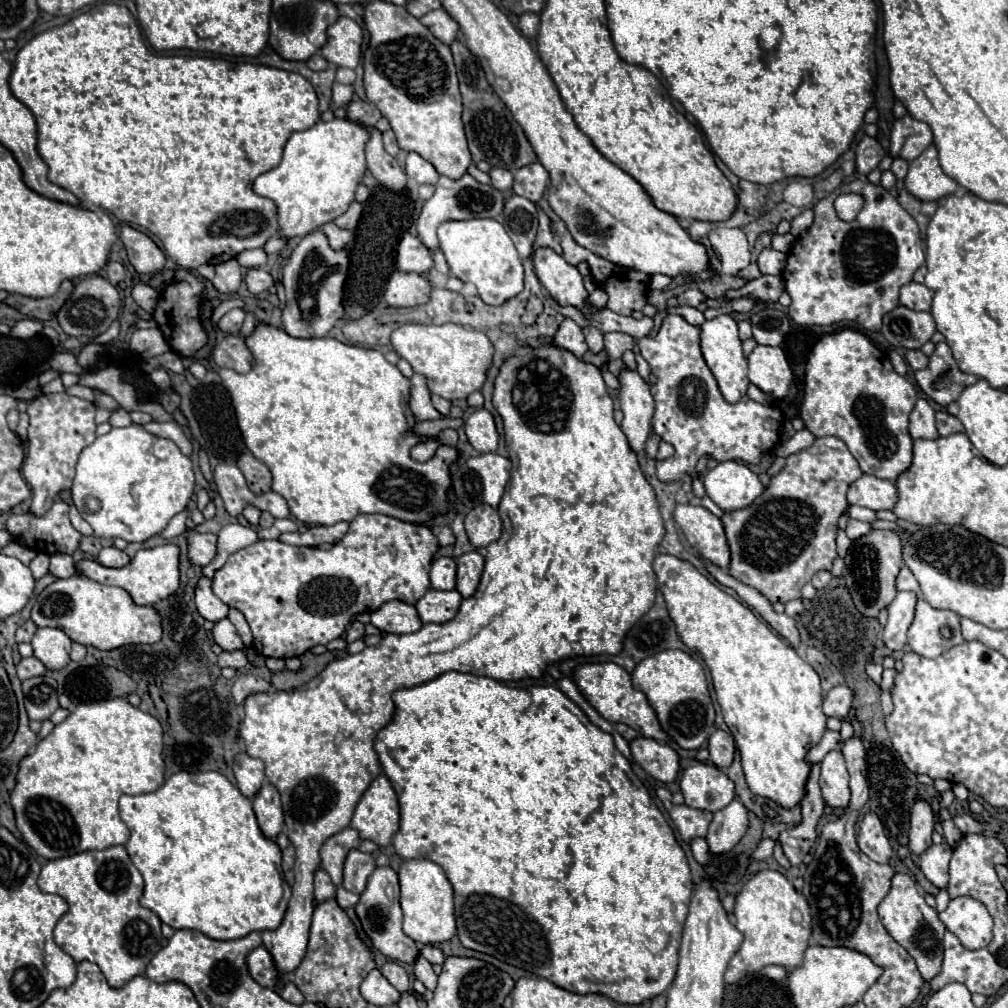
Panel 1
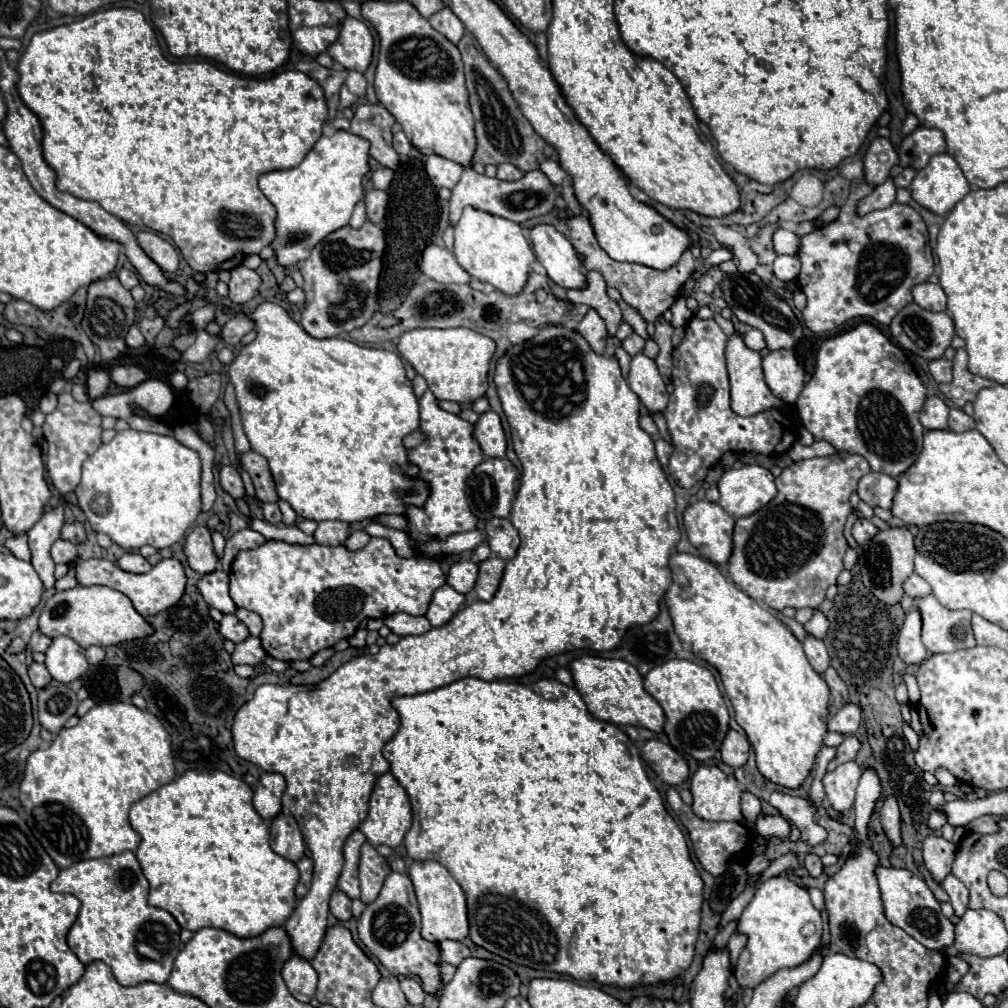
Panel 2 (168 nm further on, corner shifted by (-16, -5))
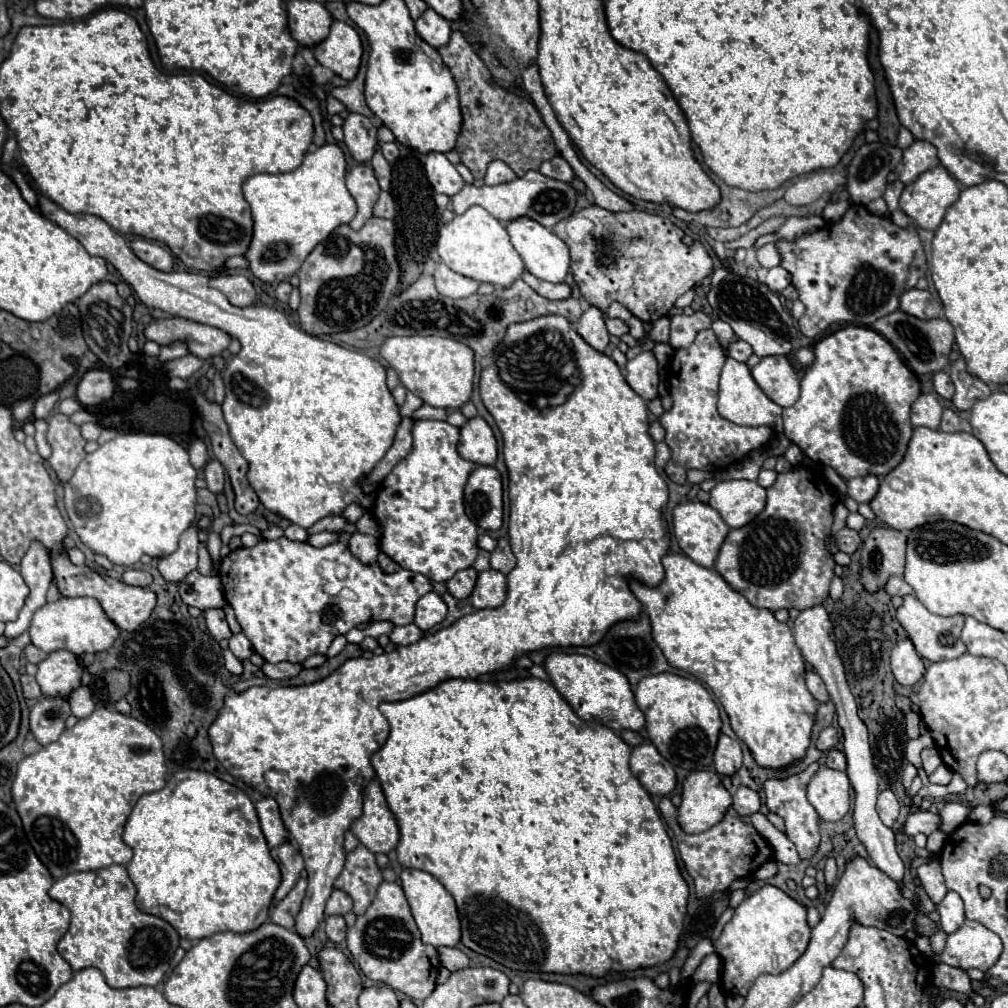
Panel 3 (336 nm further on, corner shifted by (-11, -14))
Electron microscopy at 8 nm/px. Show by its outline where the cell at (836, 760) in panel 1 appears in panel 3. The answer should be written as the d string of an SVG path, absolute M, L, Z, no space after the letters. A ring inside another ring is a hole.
M821 761L819 771L807 787L807 799L823 821L839 821L851 803L851 783L847 773L827 769Z

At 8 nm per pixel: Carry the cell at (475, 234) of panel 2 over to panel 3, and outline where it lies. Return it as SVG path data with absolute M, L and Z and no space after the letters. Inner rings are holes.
M479 205L469 207L463 215L455 215L455 219L451 223L441 225L437 251L439 251L441 261L451 271L455 271L463 277L475 279L479 283L511 287L525 271L523 259L515 251L505 225Z

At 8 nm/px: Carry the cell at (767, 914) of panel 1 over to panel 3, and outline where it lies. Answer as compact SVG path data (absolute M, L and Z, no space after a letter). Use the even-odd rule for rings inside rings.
M763 885L759 891L745 897L745 901L735 909L733 919L725 925L721 937L715 941L715 951L723 957L723 973L721 973L721 987L727 995L747 995L749 987L755 983L755 979L763 973L779 975L785 969L789 969L807 949L809 945L811 927L807 925L807 913L805 907L791 899L787 893L773 885Z

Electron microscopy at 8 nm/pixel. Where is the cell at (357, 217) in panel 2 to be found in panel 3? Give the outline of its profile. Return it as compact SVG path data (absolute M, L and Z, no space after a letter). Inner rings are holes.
M369 163L357 165L357 167L353 167L353 171L347 173L347 189L357 203L357 215L351 219L349 227L357 231L363 227L363 223L367 219L371 219L373 205L375 205L379 191L381 191Z

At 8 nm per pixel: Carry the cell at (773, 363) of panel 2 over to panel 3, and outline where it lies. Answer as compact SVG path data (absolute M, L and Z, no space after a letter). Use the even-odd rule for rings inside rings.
M763 357L751 373L763 393L779 407L791 407L799 399L799 379L787 357Z

